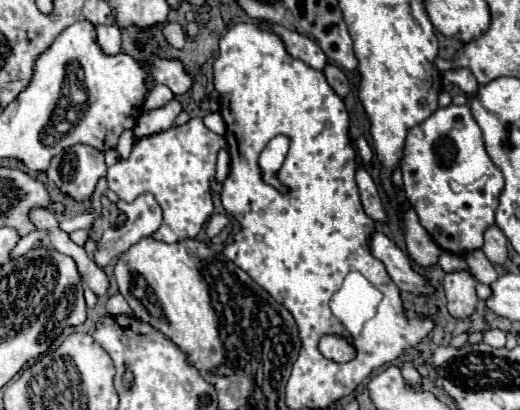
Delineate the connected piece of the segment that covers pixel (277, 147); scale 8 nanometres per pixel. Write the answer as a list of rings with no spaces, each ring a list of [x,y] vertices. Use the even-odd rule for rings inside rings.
[[[284,135],[274,137],[272,142],[268,144],[266,152],[268,152],[268,156],[266,156],[266,160],[262,160],[262,178],[270,186],[278,186],[280,182],[276,178],[276,172],[284,164],[284,158],[286,158],[286,152],[288,152],[288,137]]]

